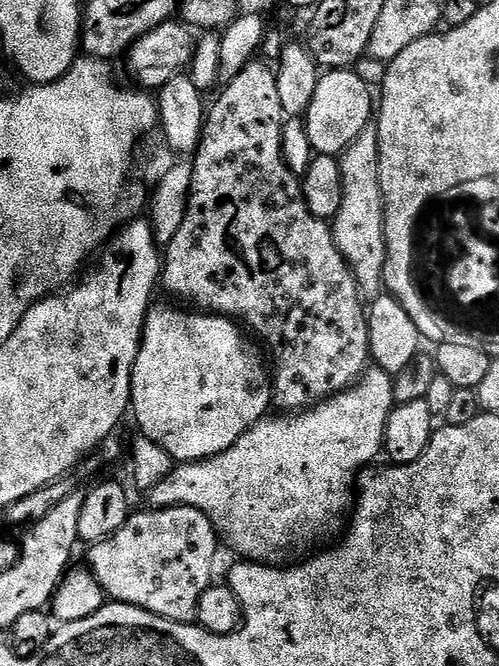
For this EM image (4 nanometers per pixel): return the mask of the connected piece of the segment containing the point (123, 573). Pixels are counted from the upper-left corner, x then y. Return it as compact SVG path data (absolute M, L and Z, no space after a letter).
M190 506L143 511L133 511L115 534L87 549L90 570L109 601L129 604L179 624L193 623L202 594L206 594L206 590L214 583L212 571L216 568L216 540L218 544L216 525L205 512Z

